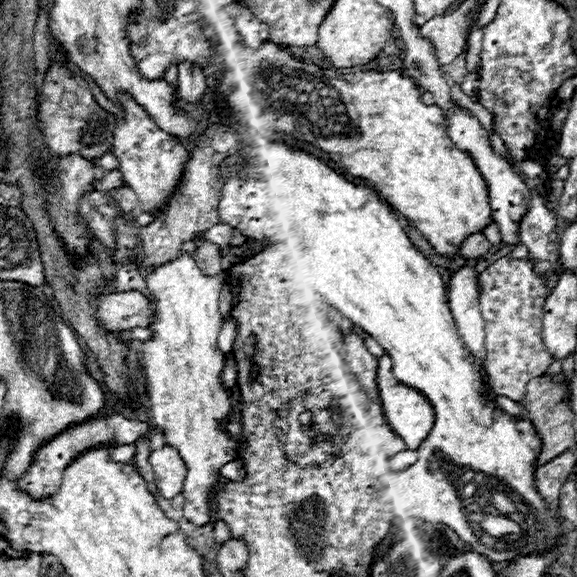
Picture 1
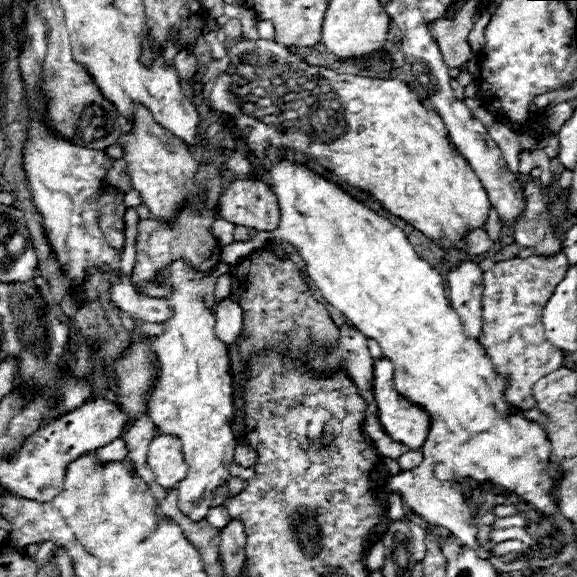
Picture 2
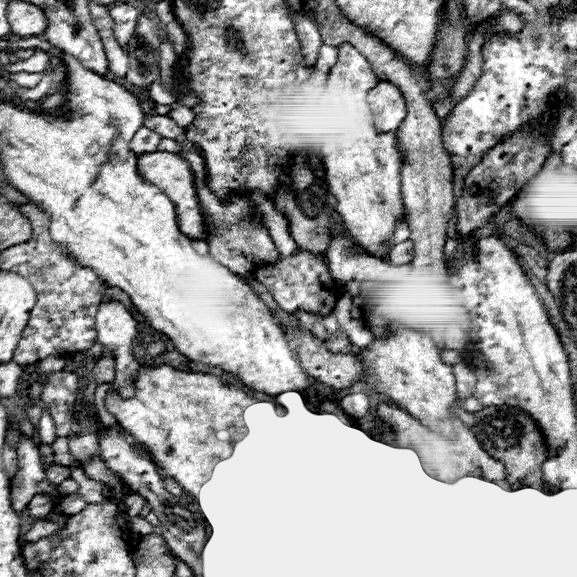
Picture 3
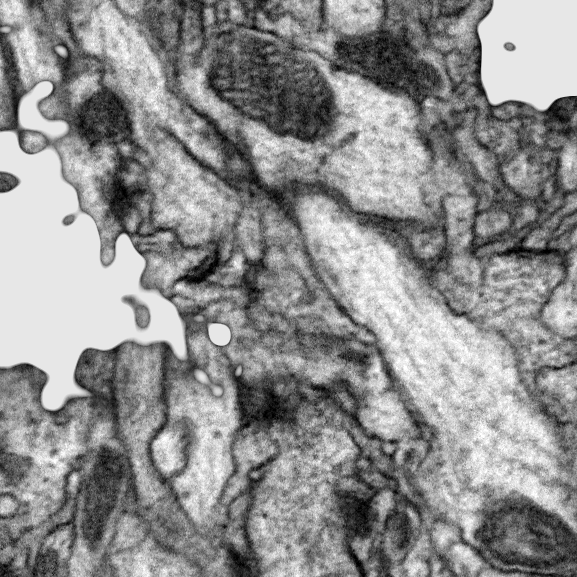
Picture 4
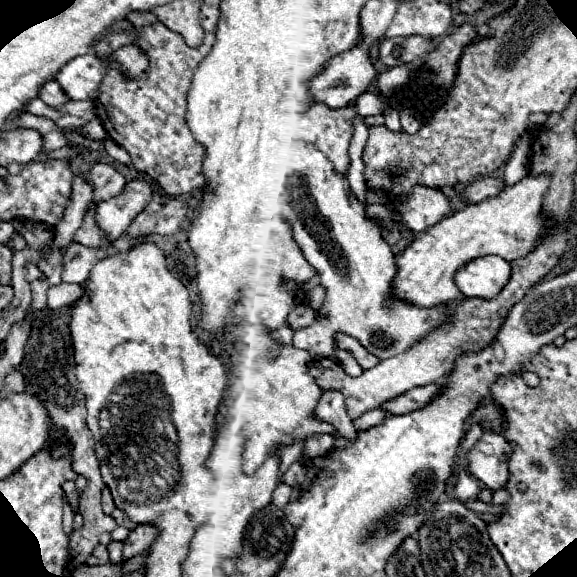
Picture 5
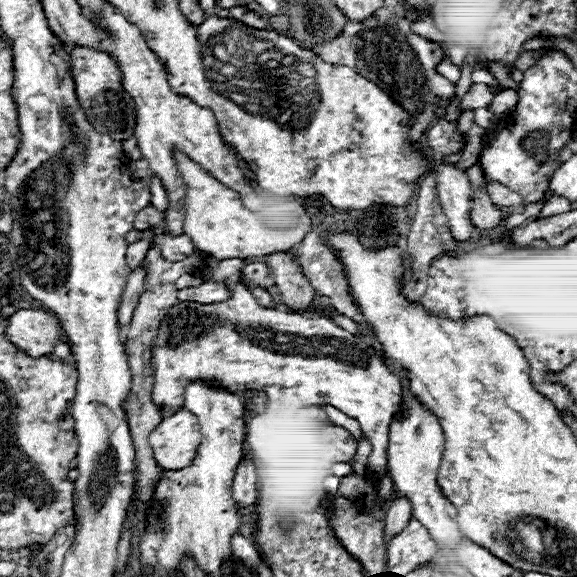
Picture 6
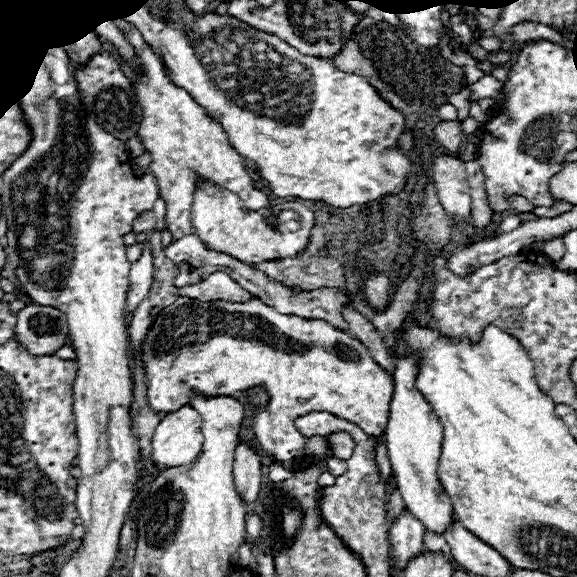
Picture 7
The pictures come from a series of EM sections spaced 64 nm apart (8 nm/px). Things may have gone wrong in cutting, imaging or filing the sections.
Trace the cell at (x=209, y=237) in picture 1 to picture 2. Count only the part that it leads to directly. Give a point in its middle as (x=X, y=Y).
(x=223, y=230)

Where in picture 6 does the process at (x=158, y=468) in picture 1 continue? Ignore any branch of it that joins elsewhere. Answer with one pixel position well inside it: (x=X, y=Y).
(x=175, y=444)

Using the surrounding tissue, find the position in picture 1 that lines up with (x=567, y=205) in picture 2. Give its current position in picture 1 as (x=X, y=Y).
(x=565, y=199)

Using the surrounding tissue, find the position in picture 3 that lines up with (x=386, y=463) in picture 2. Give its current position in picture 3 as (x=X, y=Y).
(x=168, y=129)

